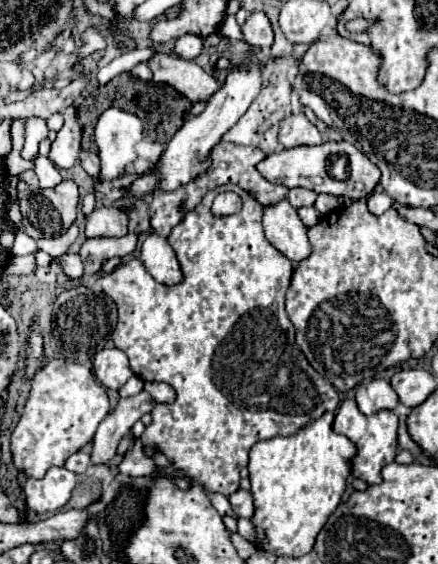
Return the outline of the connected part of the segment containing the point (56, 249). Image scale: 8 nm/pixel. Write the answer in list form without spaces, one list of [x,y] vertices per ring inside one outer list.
[[[72,225],[64,235],[54,237],[54,239],[40,239],[38,241],[38,249],[48,253],[50,257],[60,257],[68,251],[68,247],[74,243],[74,239],[78,237],[78,225]]]

